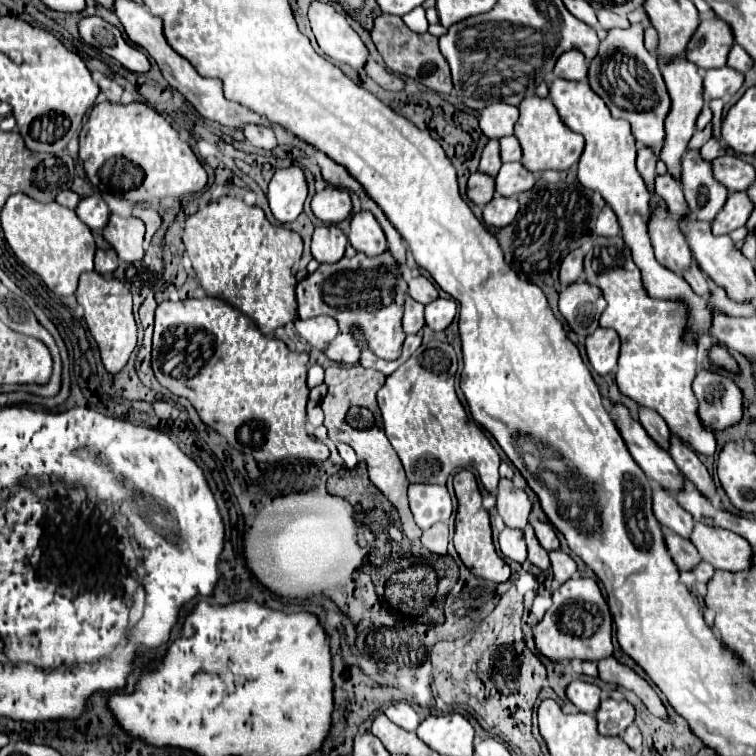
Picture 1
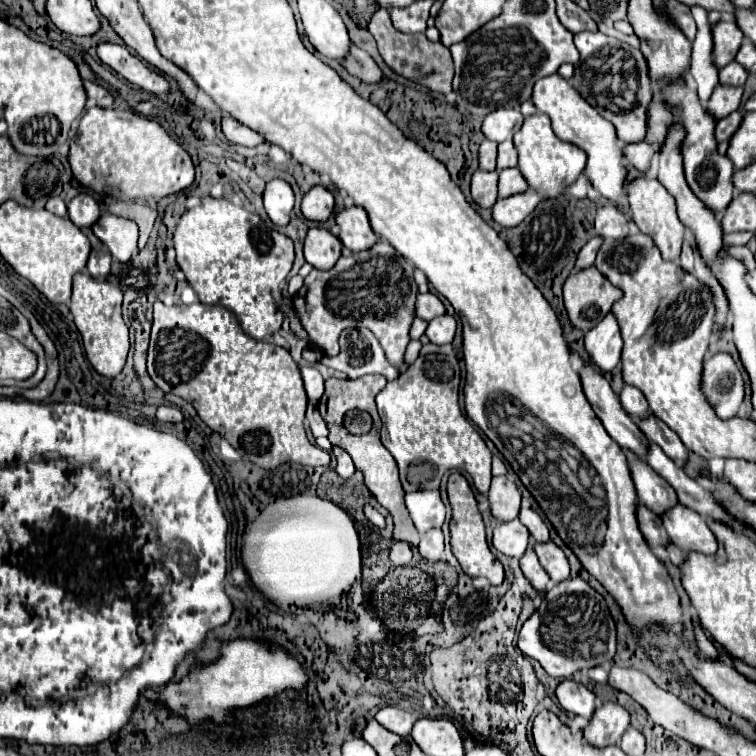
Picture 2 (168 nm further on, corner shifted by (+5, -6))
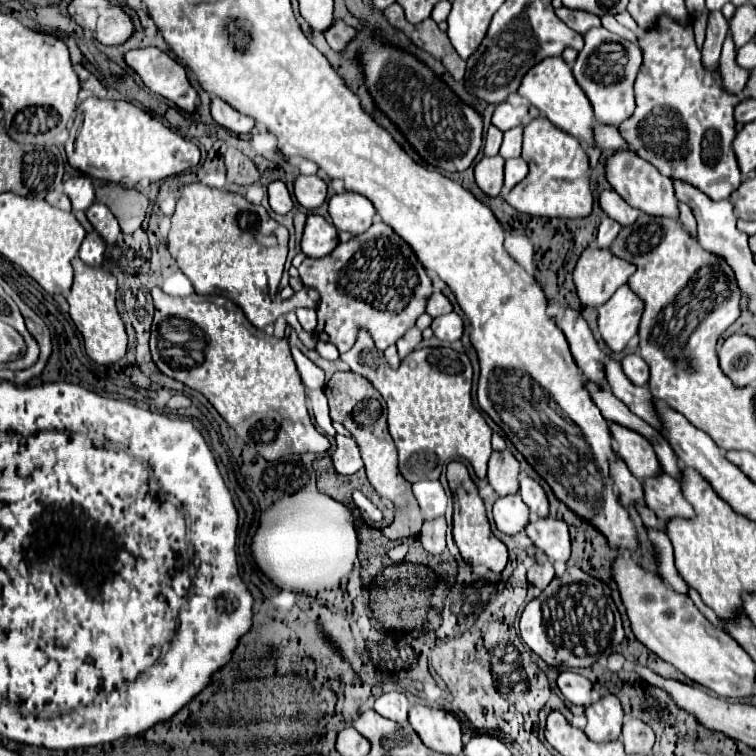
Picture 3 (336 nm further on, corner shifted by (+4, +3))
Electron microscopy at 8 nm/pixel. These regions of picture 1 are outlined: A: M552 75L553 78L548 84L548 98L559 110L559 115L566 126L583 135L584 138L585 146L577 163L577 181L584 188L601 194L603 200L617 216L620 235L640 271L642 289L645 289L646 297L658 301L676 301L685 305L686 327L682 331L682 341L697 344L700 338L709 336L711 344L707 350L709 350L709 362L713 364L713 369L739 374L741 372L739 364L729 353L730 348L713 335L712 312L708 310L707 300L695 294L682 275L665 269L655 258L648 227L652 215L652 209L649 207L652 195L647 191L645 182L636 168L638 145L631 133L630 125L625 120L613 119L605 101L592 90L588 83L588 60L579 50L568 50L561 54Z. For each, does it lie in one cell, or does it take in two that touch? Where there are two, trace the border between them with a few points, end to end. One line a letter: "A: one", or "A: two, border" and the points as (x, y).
A: two, border (553, 78), (559, 77), (562, 79), (587, 81)

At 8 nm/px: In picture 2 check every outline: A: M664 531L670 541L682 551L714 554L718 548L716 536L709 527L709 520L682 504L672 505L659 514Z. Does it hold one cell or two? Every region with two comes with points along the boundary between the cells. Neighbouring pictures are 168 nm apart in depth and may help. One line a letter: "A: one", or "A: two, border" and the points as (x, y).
A: one

